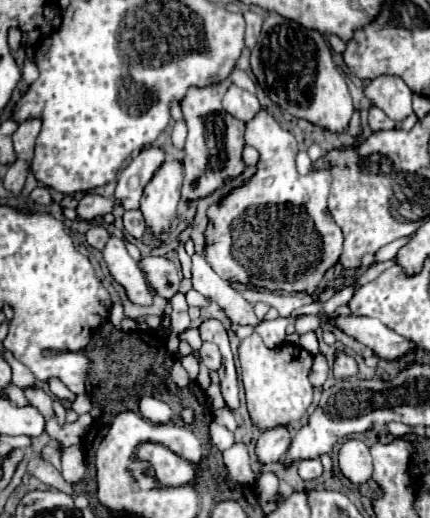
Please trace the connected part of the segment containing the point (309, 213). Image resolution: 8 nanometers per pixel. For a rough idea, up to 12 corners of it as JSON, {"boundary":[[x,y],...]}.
{"boundary":[[265,109],[257,173],[207,209],[227,283],[313,293],[339,261],[331,173]]}

